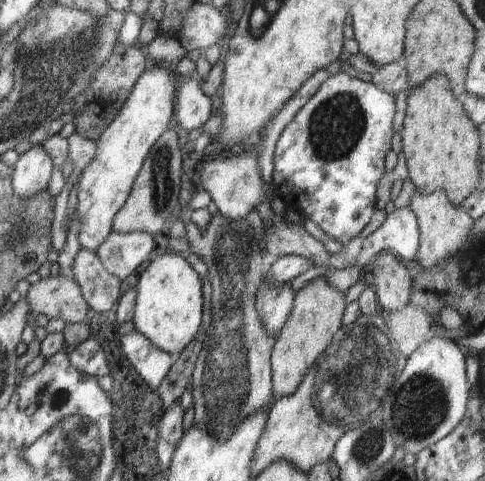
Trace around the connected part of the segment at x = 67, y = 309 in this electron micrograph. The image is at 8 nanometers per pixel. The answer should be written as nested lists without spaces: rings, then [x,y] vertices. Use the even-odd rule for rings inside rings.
[[[47,277],[29,289],[26,296],[31,317],[45,315],[48,320],[62,320],[67,323],[87,325],[89,307],[81,296],[79,287],[73,279]]]

